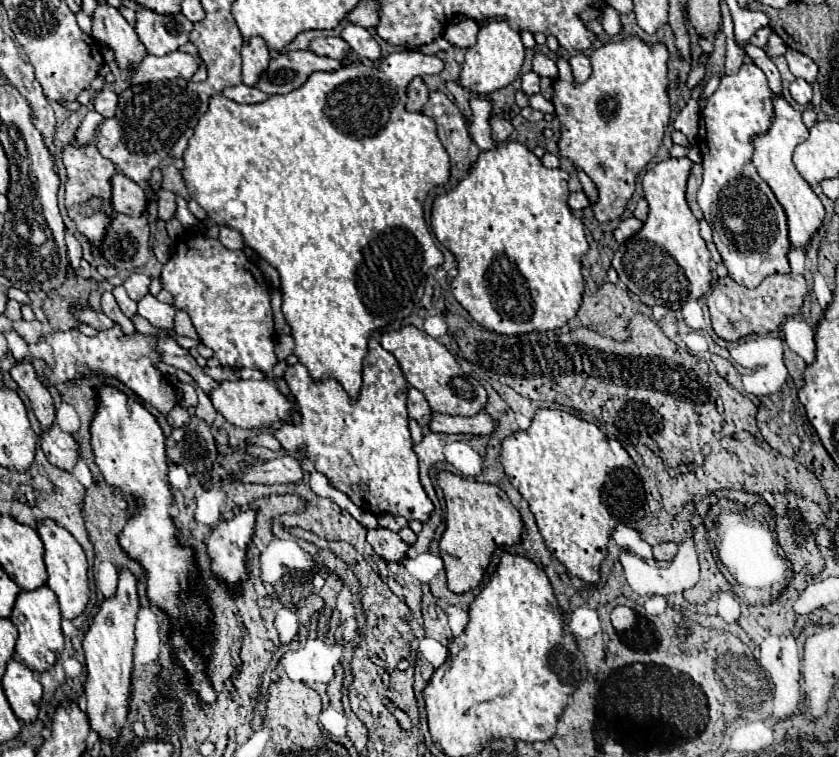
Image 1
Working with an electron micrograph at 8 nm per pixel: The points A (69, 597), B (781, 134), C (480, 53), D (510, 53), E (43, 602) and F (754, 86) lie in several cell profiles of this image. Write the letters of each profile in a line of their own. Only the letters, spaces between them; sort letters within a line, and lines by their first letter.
A
B
C D
E
F

